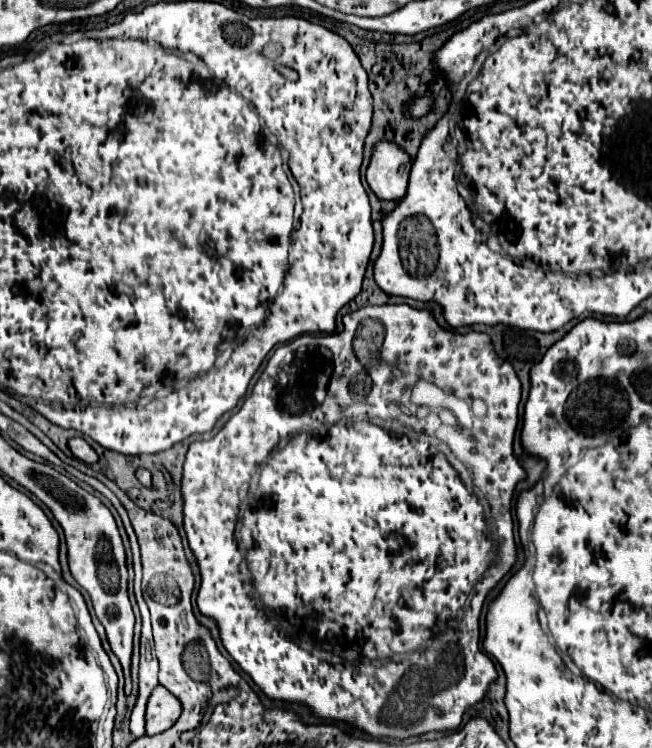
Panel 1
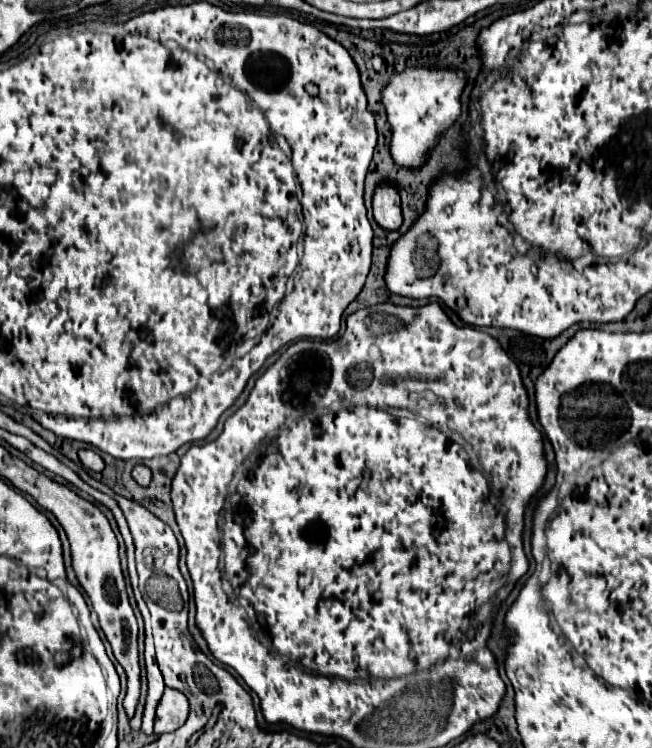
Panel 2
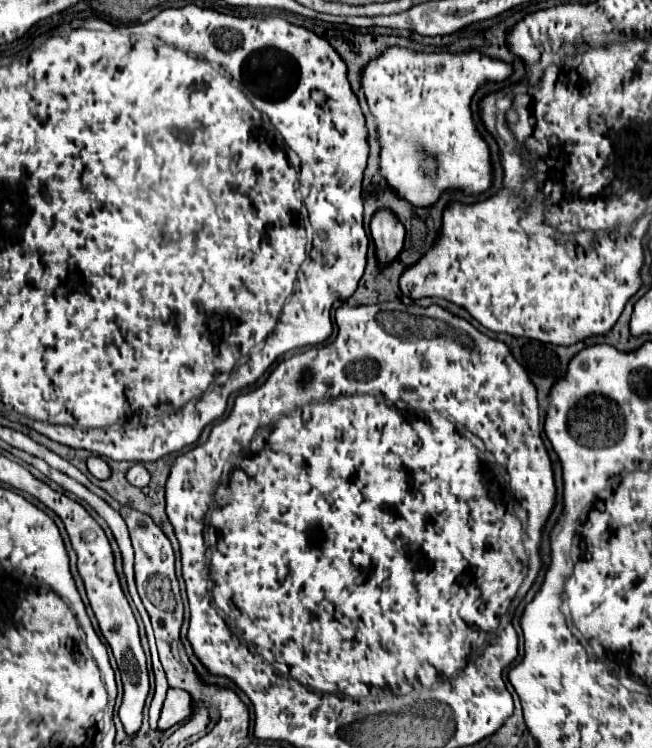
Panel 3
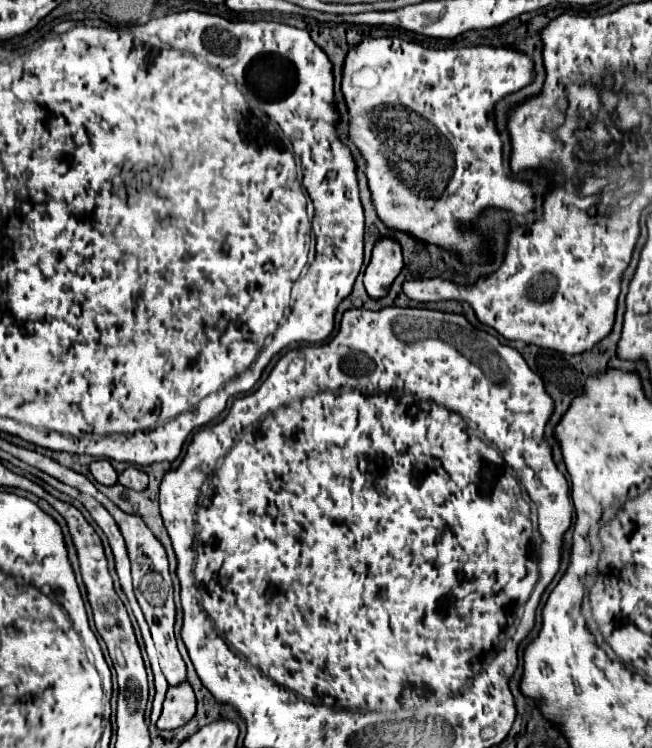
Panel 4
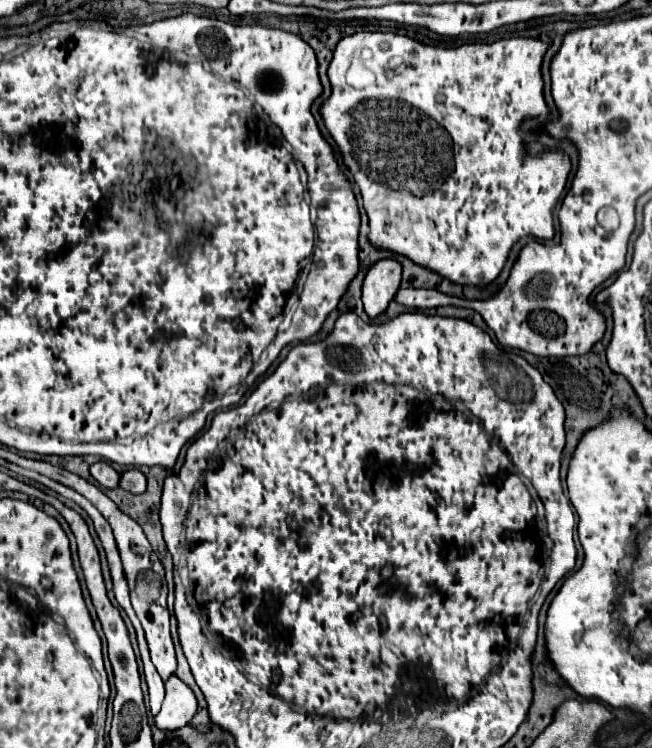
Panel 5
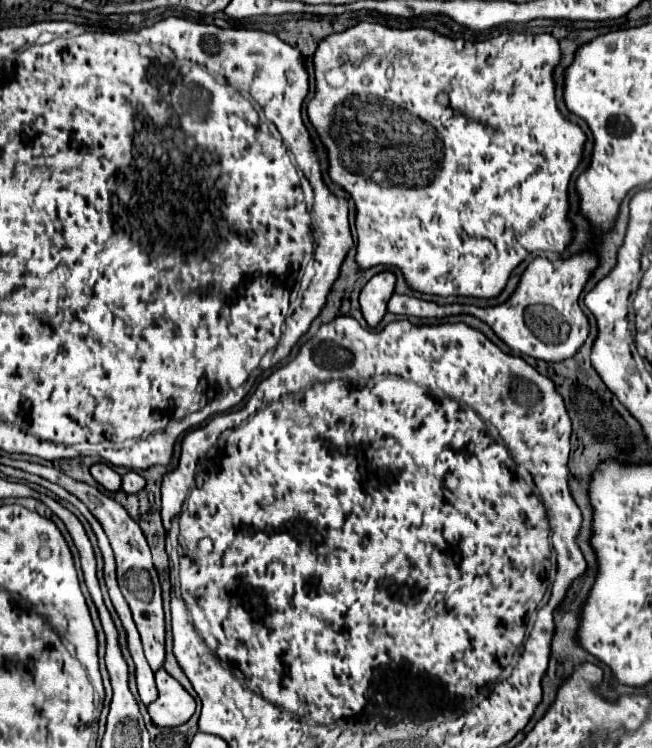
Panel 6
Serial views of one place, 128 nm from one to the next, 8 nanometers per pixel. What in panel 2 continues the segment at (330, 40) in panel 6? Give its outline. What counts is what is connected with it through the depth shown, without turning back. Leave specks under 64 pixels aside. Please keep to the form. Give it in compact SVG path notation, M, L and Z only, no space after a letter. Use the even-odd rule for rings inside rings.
M406 68L388 80L382 90L382 102L388 112L388 122L392 126L390 152L400 166L422 166L426 162L428 150L460 114L460 94L466 84L466 74L462 68Z

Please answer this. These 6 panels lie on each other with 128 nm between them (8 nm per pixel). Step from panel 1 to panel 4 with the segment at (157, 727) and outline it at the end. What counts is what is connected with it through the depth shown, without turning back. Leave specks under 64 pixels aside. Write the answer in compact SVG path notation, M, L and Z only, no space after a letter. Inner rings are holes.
M188 682L170 686L156 726L162 730L178 728L178 726L186 724L194 716L194 712L196 712L196 696L194 696L192 686Z

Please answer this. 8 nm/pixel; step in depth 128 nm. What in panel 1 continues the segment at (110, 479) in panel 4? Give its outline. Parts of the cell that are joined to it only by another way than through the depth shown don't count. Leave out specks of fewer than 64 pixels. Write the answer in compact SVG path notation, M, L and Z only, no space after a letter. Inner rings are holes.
M70 438L70 440L68 440L68 448L72 450L72 454L74 454L78 460L82 460L82 462L86 462L86 464L98 462L98 454L94 452L94 448L92 448L84 438Z

